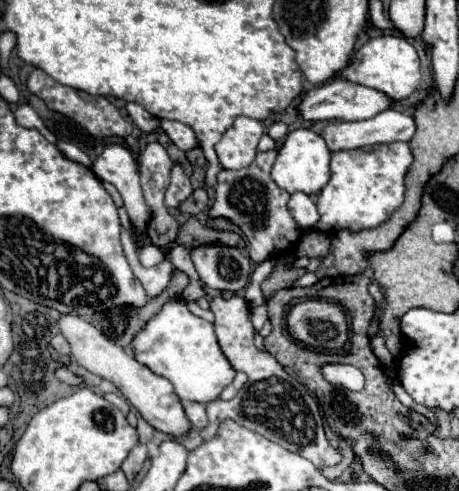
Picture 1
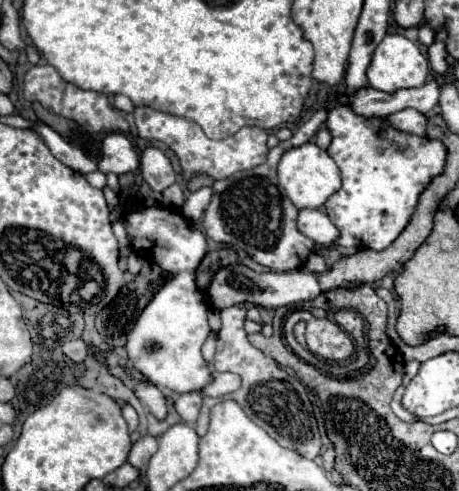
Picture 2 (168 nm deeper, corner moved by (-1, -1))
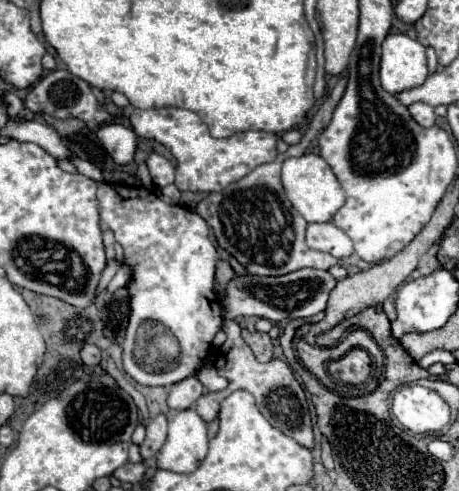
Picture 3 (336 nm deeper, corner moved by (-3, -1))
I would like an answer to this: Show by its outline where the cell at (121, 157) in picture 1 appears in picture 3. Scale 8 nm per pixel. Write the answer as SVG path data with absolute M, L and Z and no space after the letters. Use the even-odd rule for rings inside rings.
M109 122L97 130L97 138L103 144L103 148L109 152L109 156L113 158L115 164L125 166L125 164L133 162L135 148L137 148L137 138L135 138L133 130L121 126L121 124Z

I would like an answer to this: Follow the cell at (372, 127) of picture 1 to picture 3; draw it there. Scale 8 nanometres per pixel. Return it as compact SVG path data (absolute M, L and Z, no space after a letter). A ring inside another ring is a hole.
M415 102L409 106L409 112L411 112L411 118L423 126L423 128L431 128L435 124L435 112L431 106L427 104L421 104L421 102Z

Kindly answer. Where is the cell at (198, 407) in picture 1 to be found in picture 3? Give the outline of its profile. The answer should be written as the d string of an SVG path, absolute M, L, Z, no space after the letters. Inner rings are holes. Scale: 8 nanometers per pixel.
M193 376L193 378L187 378L187 380L181 380L179 384L173 384L171 386L171 392L169 392L169 398L167 398L167 406L171 410L189 410L195 406L197 398L203 394L203 386L199 384L199 380Z

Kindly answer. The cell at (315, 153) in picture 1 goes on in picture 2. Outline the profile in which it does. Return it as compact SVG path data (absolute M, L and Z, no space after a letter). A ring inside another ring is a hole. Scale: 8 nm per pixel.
M307 142L299 148L291 148L289 152L285 152L277 170L279 170L279 186L281 186L283 194L289 196L289 200L299 210L323 208L325 200L333 192L337 192L337 188L341 188L341 176L339 176L337 164L333 162L333 158L325 150L321 150L313 142Z

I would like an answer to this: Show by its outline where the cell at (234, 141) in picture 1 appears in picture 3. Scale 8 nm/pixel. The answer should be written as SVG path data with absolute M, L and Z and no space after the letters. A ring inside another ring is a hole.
M153 108L153 110L133 110L133 130L141 138L165 144L177 160L175 186L179 190L191 192L221 192L227 184L243 178L259 164L271 162L277 156L275 140L271 132L239 132L229 138L217 140L209 134L209 128L201 118L183 108Z

